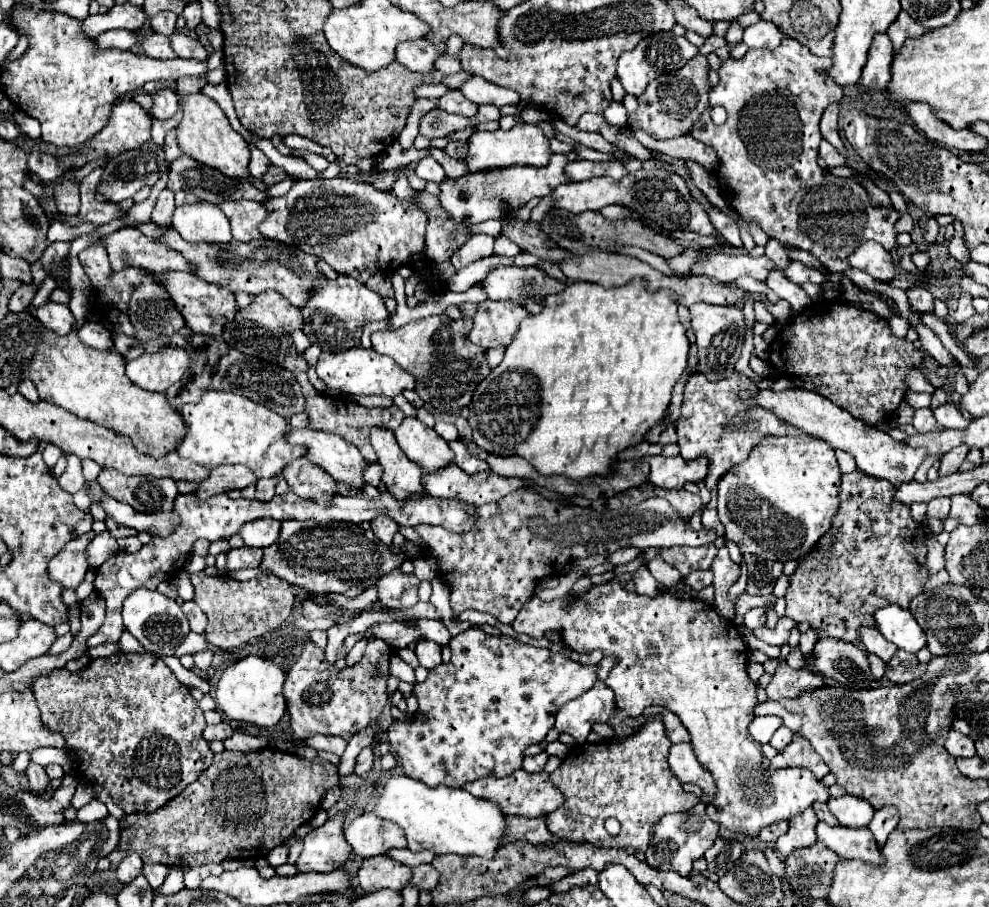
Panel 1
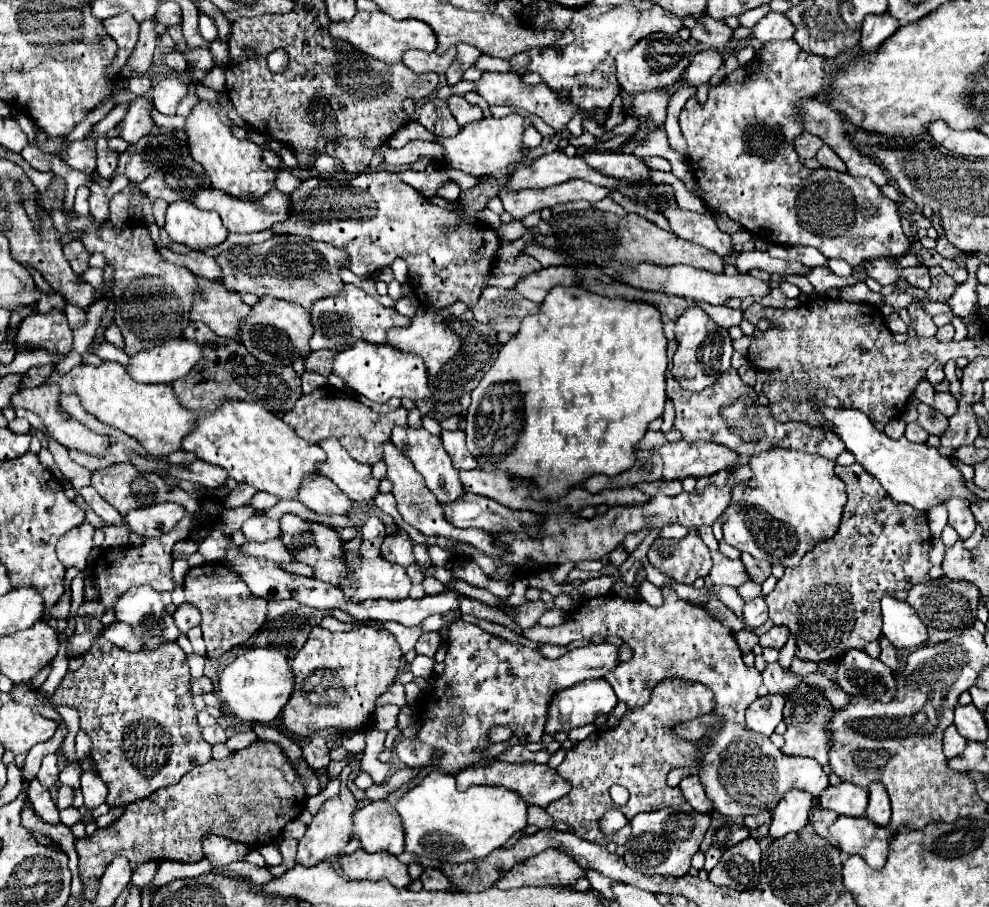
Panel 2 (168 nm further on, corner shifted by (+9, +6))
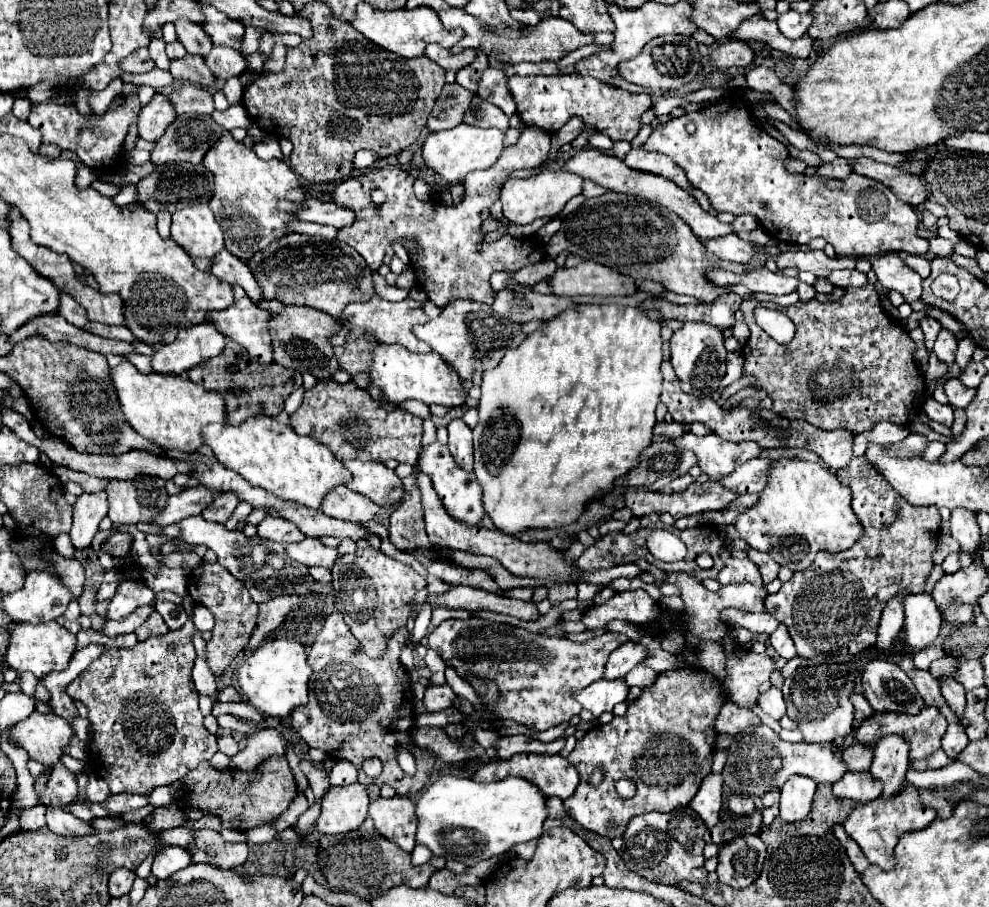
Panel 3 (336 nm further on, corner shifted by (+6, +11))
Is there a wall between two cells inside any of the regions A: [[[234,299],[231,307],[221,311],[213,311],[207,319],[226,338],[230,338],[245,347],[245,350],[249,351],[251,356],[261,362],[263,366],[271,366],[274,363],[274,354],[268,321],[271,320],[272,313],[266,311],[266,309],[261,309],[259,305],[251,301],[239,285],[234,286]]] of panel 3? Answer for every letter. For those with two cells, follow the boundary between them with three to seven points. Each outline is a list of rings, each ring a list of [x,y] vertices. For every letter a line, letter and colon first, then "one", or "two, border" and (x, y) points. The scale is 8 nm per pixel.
A: one

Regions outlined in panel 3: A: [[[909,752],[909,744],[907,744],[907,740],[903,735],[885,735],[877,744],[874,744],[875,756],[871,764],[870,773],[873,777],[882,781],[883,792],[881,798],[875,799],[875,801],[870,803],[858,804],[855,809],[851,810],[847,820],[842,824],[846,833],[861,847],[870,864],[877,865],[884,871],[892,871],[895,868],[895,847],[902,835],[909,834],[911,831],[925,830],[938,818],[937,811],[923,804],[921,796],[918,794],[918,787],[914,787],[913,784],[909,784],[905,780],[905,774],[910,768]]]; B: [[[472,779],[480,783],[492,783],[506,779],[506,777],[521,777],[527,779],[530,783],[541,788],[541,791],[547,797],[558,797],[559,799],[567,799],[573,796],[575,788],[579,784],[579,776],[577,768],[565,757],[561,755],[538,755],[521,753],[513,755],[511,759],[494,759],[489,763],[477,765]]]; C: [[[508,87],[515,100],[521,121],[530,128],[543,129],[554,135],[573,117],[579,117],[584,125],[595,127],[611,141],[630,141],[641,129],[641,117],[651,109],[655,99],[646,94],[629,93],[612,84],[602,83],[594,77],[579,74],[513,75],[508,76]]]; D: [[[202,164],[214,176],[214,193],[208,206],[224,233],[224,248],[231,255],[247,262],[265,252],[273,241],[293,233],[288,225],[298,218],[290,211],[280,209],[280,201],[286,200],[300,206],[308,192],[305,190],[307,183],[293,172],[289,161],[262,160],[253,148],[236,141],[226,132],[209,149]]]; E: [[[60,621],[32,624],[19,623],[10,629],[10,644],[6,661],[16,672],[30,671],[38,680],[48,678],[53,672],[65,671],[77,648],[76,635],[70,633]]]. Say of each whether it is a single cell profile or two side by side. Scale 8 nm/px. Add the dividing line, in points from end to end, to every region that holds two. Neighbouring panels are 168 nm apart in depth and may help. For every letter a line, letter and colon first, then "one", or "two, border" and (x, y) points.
A: two, border (905, 781), (901, 784), (900, 791), (893, 797), (880, 798)
B: one
C: one
D: one
E: one

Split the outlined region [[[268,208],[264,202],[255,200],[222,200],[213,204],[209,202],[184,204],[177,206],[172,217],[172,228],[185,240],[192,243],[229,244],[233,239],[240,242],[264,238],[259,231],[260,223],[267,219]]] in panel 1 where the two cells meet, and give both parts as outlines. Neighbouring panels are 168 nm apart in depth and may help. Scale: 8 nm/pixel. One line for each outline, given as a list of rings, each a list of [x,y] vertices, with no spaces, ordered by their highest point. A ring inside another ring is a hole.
[[[222,200],[216,206],[227,216],[233,239],[240,242],[264,238],[259,231],[260,223],[267,219],[268,208],[264,202],[255,200]]]
[[[204,202],[177,206],[172,228],[192,243],[229,244],[233,240],[230,223],[216,204]]]

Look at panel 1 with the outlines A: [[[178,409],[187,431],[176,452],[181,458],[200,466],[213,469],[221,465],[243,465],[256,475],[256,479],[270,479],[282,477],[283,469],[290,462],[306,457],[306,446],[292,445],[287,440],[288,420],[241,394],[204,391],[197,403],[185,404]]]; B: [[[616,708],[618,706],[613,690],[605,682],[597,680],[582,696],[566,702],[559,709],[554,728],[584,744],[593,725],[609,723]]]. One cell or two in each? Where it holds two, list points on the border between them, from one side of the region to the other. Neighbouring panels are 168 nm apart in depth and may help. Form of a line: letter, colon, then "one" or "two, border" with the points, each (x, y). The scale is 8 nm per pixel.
A: one
B: one

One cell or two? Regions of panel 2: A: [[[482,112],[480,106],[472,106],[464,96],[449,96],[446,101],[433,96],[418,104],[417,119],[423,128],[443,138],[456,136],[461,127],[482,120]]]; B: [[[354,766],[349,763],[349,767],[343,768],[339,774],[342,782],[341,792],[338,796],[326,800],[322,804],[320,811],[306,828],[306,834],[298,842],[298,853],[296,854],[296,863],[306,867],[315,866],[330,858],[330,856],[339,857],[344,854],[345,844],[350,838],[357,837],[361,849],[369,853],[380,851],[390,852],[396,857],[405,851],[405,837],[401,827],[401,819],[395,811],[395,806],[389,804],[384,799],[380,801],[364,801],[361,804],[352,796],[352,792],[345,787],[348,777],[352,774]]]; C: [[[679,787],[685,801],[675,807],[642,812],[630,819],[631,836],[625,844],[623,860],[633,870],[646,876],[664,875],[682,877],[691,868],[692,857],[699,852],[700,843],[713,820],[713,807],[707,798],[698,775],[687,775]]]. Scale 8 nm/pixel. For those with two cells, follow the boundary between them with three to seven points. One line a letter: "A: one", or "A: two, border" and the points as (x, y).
A: two, border (446, 101), (450, 114), (460, 127)
B: two, border (360, 804), (351, 815), (351, 834), (353, 836)
C: two, border (684, 801), (698, 811), (710, 812), (712, 814)

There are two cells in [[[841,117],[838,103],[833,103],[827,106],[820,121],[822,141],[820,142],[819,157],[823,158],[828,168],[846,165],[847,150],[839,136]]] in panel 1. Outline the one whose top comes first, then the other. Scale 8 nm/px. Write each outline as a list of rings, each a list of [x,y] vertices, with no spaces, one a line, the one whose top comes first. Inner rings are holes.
[[[833,103],[827,106],[820,121],[820,131],[822,139],[825,139],[826,142],[829,142],[829,144],[834,146],[843,156],[846,156],[847,150],[842,138],[839,136],[841,117],[842,114],[840,113],[838,103]]]
[[[822,139],[819,148],[819,157],[827,163],[828,168],[834,168],[838,166],[845,166],[846,159],[841,153],[839,153],[834,146]]]

